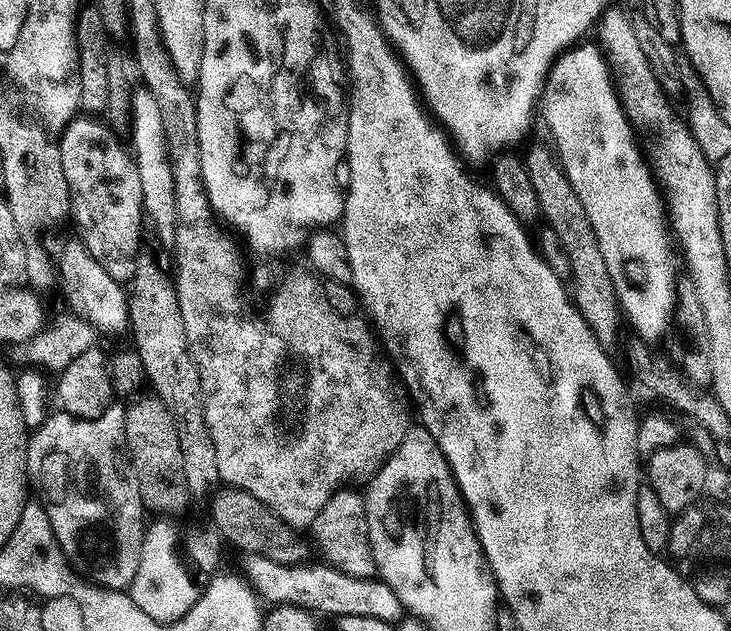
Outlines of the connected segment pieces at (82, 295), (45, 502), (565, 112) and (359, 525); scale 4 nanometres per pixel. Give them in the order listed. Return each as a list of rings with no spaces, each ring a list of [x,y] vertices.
[[[79,238],[72,241],[58,252],[58,286],[64,290],[64,300],[69,304],[71,311],[82,316],[84,321],[97,333],[108,336],[120,336],[129,331],[128,323],[128,294],[125,285],[119,284],[84,248]]]
[[[113,402],[108,405],[108,409],[98,418],[93,420],[79,420],[77,416],[71,416],[66,411],[56,410],[56,413],[45,415],[44,421],[39,428],[31,433],[28,442],[28,478],[27,483],[37,492],[38,502],[46,510],[50,518],[50,526],[56,535],[56,541],[60,543],[60,549],[68,557],[73,565],[78,566],[79,571],[83,573],[89,581],[95,582],[102,588],[114,588],[117,590],[131,589],[134,574],[138,572],[138,558],[140,557],[140,547],[146,527],[146,509],[142,502],[142,494],[138,494],[138,482],[132,469],[132,462],[128,459],[126,445],[124,442],[124,409],[125,405],[120,402]]]
[[[588,42],[577,43],[569,48],[568,51],[560,53],[556,57],[556,61],[552,63],[552,69],[548,72],[548,78],[542,93],[542,112],[544,108],[544,120],[552,127],[552,140],[556,143],[554,152],[558,157],[560,167],[564,169],[564,174],[568,177],[570,186],[574,186],[574,194],[578,194],[578,202],[582,202],[582,206],[586,206],[586,218],[590,218],[590,226],[594,226],[594,234],[598,238],[598,246],[602,246],[602,258],[606,258],[606,270],[610,270],[610,278],[614,282],[614,290],[620,299],[620,311],[623,319],[627,323],[628,320],[632,323],[632,328],[641,336],[639,338],[641,341],[653,342],[652,340],[662,339],[667,334],[668,328],[670,332],[670,325],[673,323],[676,311],[676,281],[678,273],[676,273],[676,264],[672,261],[672,248],[674,252],[674,244],[670,239],[670,224],[666,219],[666,205],[645,153],[638,143],[637,133],[632,125],[629,124],[628,115],[624,113],[624,107],[620,105],[620,95],[616,92],[616,86],[612,82],[612,69],[608,67],[607,60],[604,59],[599,47],[595,43],[584,43]]]
[[[341,490],[334,493],[314,518],[310,533],[312,532],[312,540],[316,543],[317,550],[324,555],[321,556],[323,563],[354,578],[372,578],[376,576],[376,563],[370,550],[364,498],[359,491],[352,491],[356,490]]]

